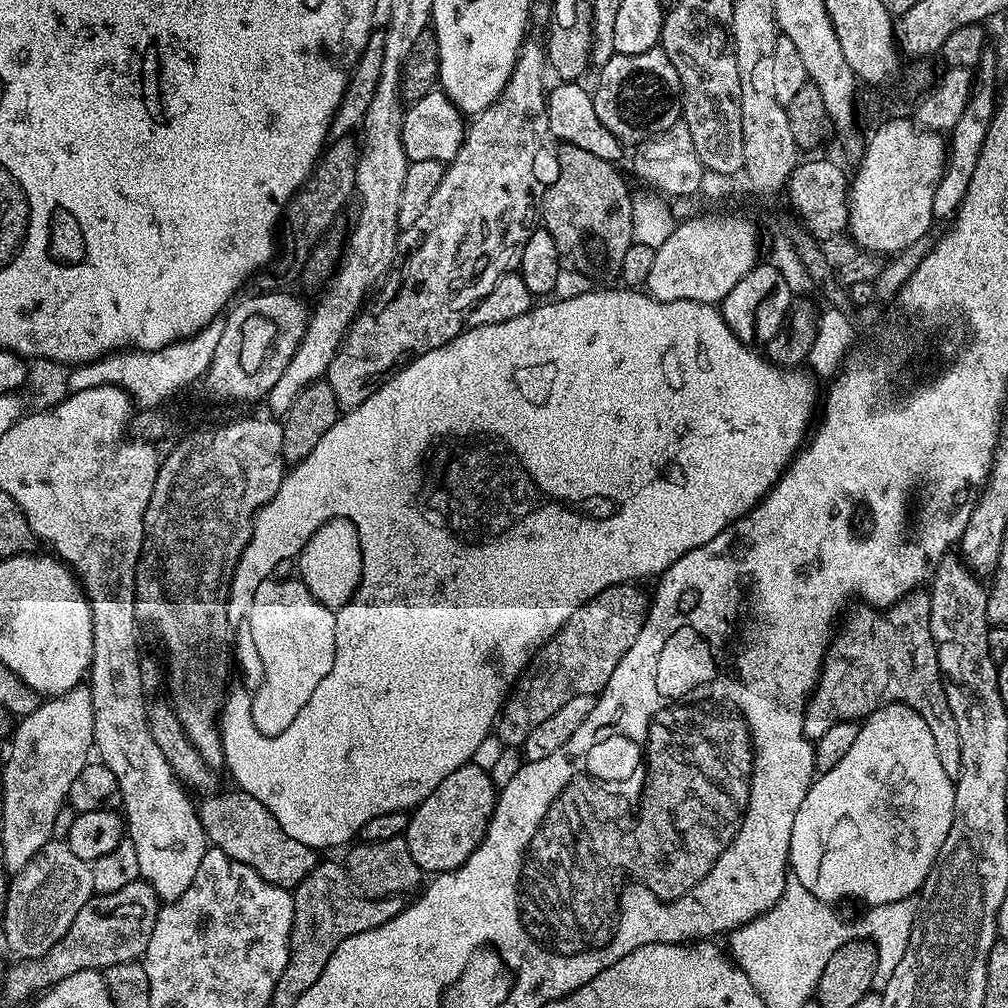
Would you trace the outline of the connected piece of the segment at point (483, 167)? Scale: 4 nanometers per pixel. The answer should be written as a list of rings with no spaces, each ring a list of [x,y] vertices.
[[[532,38],[525,39],[523,46],[520,47],[514,70],[508,79],[508,85],[501,92],[500,97],[486,111],[478,113],[471,123],[467,125],[462,146],[458,150],[456,159],[445,167],[442,182],[438,186],[438,190],[434,190],[434,198],[430,198],[430,206],[426,206],[426,210],[422,210],[422,218],[418,218],[418,222],[414,222],[414,226],[401,231],[396,242],[396,259],[392,267],[389,268],[388,275],[384,277],[375,295],[365,303],[359,314],[356,315],[356,321],[349,326],[344,340],[340,343],[339,350],[334,354],[334,358],[328,367],[326,381],[334,392],[334,398],[337,399],[337,406],[340,410],[362,406],[362,402],[366,402],[366,398],[370,398],[372,392],[377,392],[391,378],[394,372],[399,372],[400,369],[407,366],[412,360],[416,360],[422,354],[426,354],[438,346],[449,344],[453,338],[460,335],[465,327],[468,309],[473,304],[477,304],[487,292],[494,290],[494,282],[498,282],[498,278],[502,278],[519,265],[522,250],[526,246],[526,238],[530,238],[532,229],[537,223],[540,200],[544,197],[546,187],[545,181],[540,181],[540,172],[536,169],[536,163],[539,162],[540,155],[543,152],[550,151],[549,153],[551,153],[554,148],[552,131],[548,125],[546,87],[544,88],[544,72],[546,73],[545,49],[545,45],[541,41],[539,44],[538,41],[532,40]]]

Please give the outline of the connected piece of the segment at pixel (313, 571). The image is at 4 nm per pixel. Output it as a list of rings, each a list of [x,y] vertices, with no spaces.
[[[328,520],[311,536],[296,563],[299,579],[310,590],[310,594],[328,608],[339,610],[352,600],[360,585],[362,556],[356,527],[349,520]]]

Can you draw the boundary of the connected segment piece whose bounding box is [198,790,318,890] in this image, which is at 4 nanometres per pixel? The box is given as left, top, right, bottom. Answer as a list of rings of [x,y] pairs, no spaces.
[[[239,790],[221,791],[219,794],[208,794],[199,801],[198,811],[204,832],[208,836],[211,847],[222,850],[230,858],[250,866],[266,882],[279,888],[293,890],[318,863],[317,849],[308,848],[298,838],[290,838],[282,826],[258,802],[258,798],[250,798],[250,794]]]

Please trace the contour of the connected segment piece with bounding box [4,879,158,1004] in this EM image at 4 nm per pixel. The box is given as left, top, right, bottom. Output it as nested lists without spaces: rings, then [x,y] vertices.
[[[142,879],[130,882],[130,886],[122,886],[122,890],[114,890],[114,894],[93,895],[86,906],[78,910],[78,918],[74,918],[70,930],[66,930],[64,937],[47,954],[36,960],[20,958],[15,961],[17,964],[4,976],[5,1002],[31,1001],[53,984],[62,982],[62,978],[78,974],[78,970],[103,970],[122,962],[139,961],[150,942],[157,911],[156,891]]]

